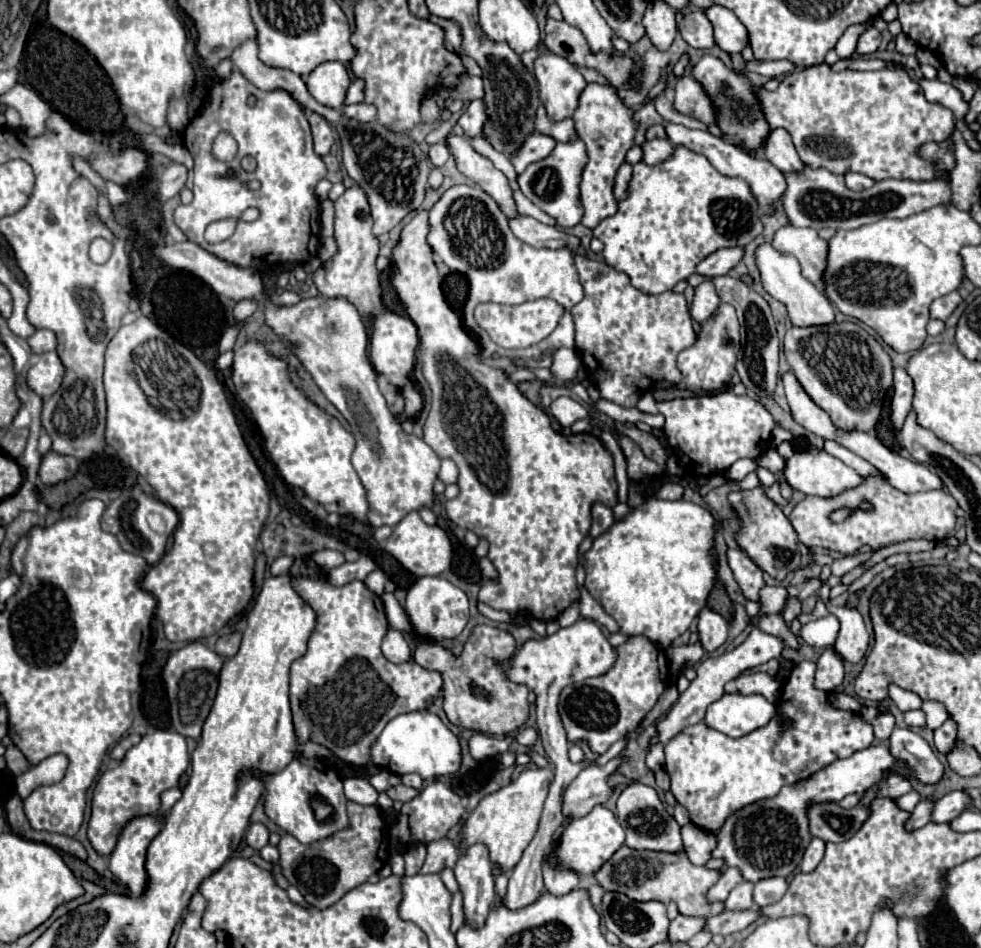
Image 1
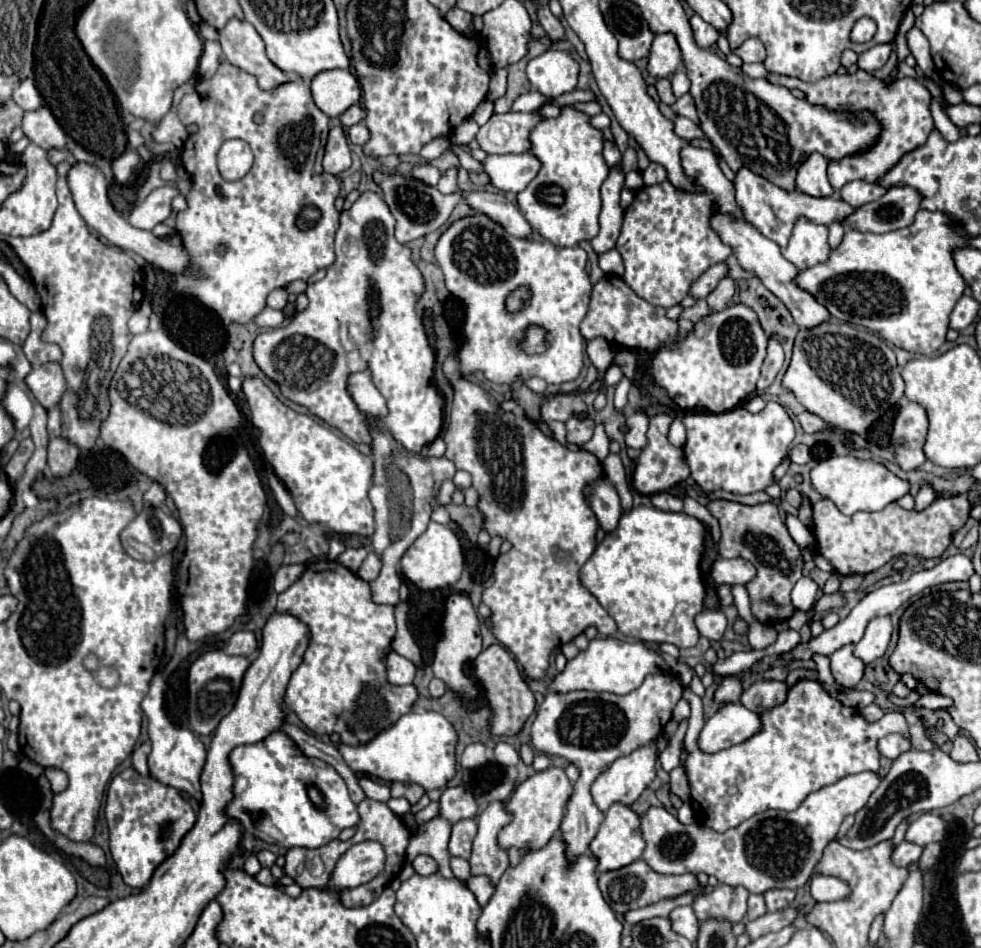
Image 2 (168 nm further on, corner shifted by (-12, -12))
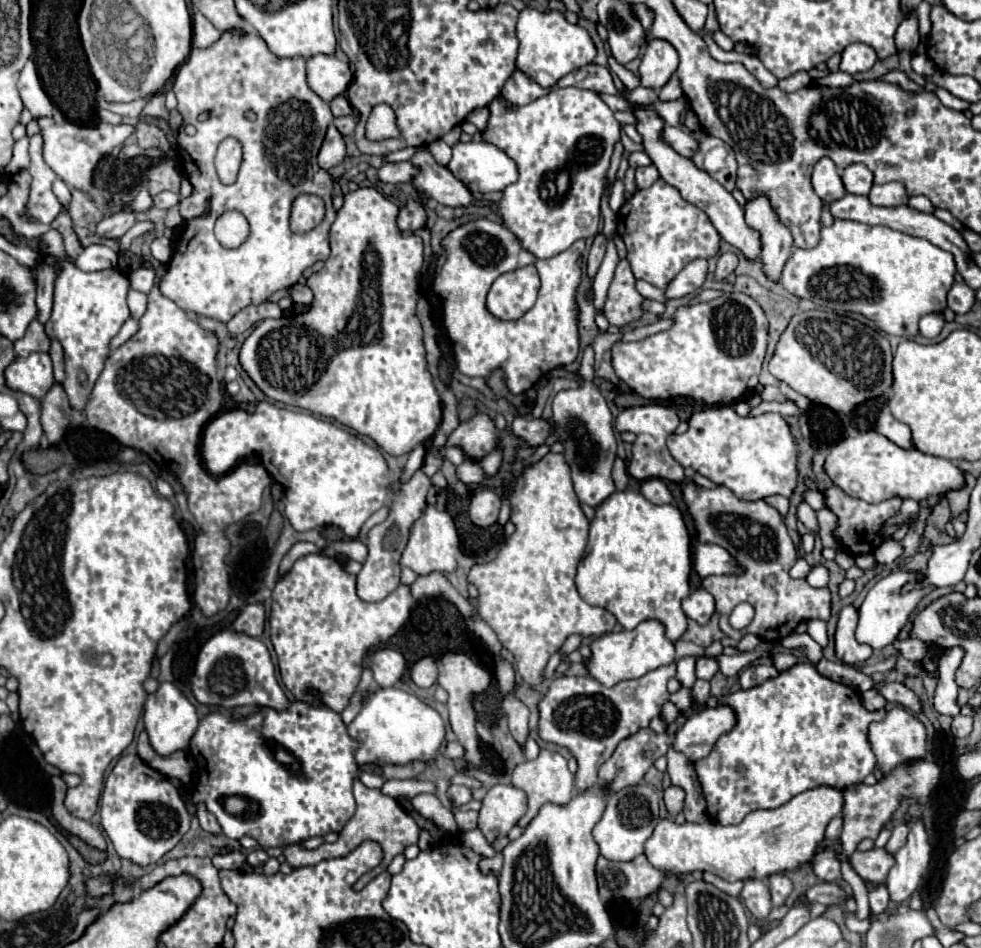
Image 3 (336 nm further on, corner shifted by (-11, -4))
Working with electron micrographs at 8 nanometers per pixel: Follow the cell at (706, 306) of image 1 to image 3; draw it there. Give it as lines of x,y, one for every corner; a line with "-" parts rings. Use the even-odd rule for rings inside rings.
734,252
720,254
720,258
718,258
718,266
716,266
716,272
714,272
714,280
716,280
716,282
726,280
726,278
734,272
736,264
738,264
738,256
736,256

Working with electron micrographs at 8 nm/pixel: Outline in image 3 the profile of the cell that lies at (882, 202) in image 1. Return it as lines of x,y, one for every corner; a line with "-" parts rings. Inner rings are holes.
888,182
882,186
872,186
870,202
874,206
904,206
908,204
908,192
902,182

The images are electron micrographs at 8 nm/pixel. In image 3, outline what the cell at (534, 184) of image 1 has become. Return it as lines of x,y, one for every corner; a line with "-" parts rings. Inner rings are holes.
560,88
526,106
506,110
506,100
494,100
490,108
488,130
482,134
486,142
492,142
516,160
520,178
504,188
504,196
498,202
498,214
504,218
504,226
516,234
520,244
536,258
552,258
570,248
580,238
592,238
600,224
600,200
606,190
606,174
610,168
612,148
620,138
620,124
614,120
612,110
600,100
596,92
580,88

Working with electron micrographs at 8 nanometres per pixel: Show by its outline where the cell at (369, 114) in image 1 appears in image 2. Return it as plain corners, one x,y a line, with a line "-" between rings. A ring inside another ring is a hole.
359,122
359,124
355,124
355,126
349,128
349,140
353,144
359,144
359,146
363,146
369,140
369,130
365,130
363,122

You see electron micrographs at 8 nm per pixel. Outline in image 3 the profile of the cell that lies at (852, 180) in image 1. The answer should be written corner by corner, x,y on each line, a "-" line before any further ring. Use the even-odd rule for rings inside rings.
852,164
842,170
842,182
846,192
866,196
874,184
874,176
864,164

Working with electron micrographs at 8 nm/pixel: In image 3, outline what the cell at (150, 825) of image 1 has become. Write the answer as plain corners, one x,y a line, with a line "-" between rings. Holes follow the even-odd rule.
138,754
122,756
108,774
100,798
100,816
102,828
114,844
116,854
142,868
156,864
190,828
190,812
178,790
166,776
144,764
-
146,832
154,832
154,838

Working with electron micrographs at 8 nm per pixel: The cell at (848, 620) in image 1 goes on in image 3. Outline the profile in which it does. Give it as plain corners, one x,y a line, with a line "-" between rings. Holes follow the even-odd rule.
896,570
890,576
876,582
876,586
866,594
866,598
864,598
864,602
858,610
858,616
860,616
858,630
856,630
856,640
858,642
880,650
880,648
884,648
884,646
888,646
896,640
898,632
906,624
906,620
912,614
912,610
916,608
916,604
924,598
924,594
928,594
932,590
932,588
926,588
926,590
914,590
914,592
908,592
908,594
900,594
900,586
906,584
908,580
914,580
914,578
920,578
920,574
918,572

